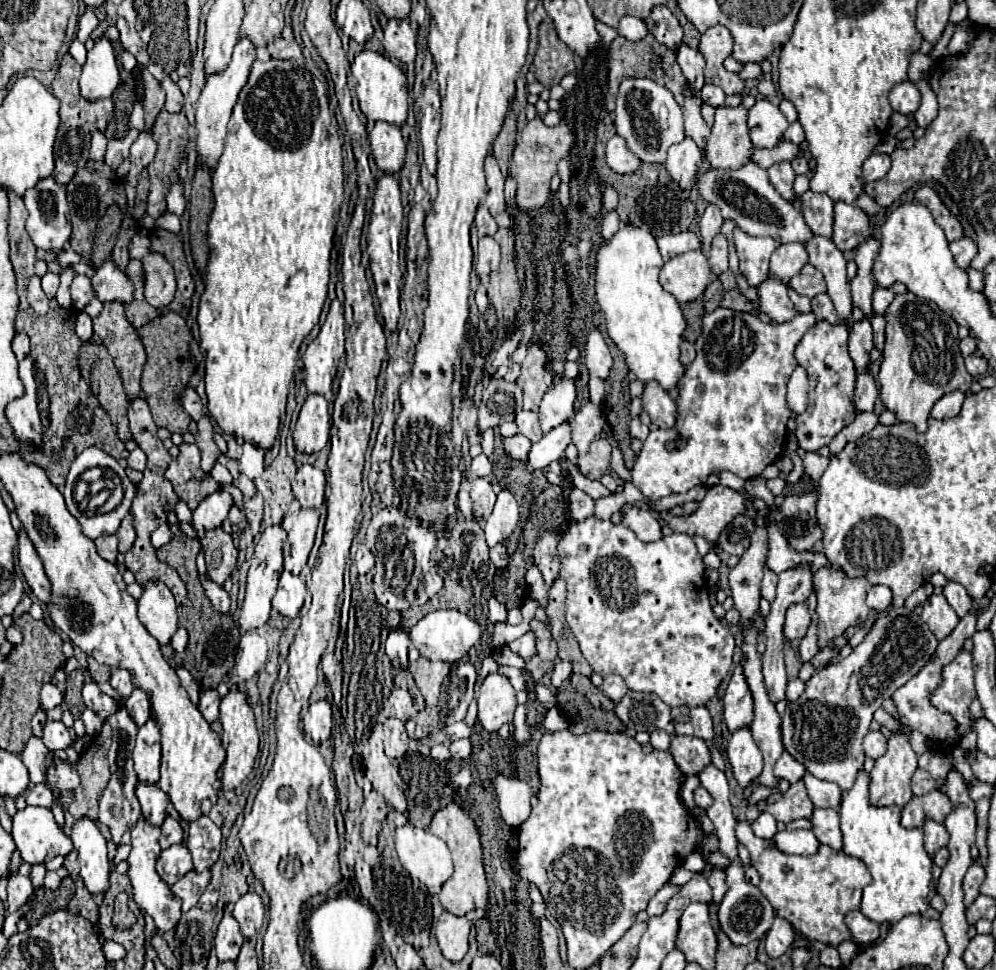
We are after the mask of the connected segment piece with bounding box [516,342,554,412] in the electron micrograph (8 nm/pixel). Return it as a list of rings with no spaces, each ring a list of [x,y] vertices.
[[[536,342],[530,344],[526,360],[522,362],[522,372],[516,380],[516,384],[524,392],[526,410],[538,412],[538,404],[540,404],[544,392],[548,390],[548,386],[552,384],[552,376],[554,374],[548,366],[548,358],[546,358],[546,352],[542,350],[542,346]]]

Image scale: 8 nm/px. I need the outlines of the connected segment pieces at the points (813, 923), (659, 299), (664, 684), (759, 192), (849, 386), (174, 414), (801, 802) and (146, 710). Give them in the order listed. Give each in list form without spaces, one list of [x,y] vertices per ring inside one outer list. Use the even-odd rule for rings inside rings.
[[[738,822],[736,836],[752,856],[752,866],[760,872],[760,892],[770,900],[776,914],[788,920],[798,932],[810,940],[820,940],[830,946],[838,946],[850,940],[850,930],[844,924],[844,916],[850,910],[860,908],[862,888],[872,882],[866,866],[844,852],[836,852],[830,846],[820,846],[814,856],[788,856],[780,852],[772,840],[754,836],[748,822]]]
[[[630,222],[620,226],[596,252],[596,302],[604,312],[608,336],[624,352],[626,364],[638,380],[656,380],[664,390],[670,390],[684,374],[678,356],[686,320],[676,298],[658,282],[662,264],[656,238],[648,230]]]
[[[586,518],[582,522],[576,522],[568,528],[568,532],[560,538],[558,542],[558,558],[560,558],[560,576],[566,580],[568,584],[568,596],[566,596],[566,620],[570,630],[574,632],[574,636],[580,642],[580,650],[584,654],[584,658],[588,660],[588,664],[594,668],[596,674],[600,674],[602,678],[610,676],[610,674],[618,674],[626,680],[630,690],[640,690],[640,692],[652,692],[658,694],[668,706],[704,706],[710,698],[714,698],[722,678],[728,674],[730,666],[732,666],[732,654],[734,654],[734,638],[728,630],[726,624],[722,624],[714,612],[712,606],[708,602],[708,586],[704,580],[704,562],[702,556],[698,554],[698,548],[694,544],[694,540],[688,534],[670,534],[660,538],[658,542],[642,542],[638,540],[638,536],[628,530],[622,524],[612,524],[610,520],[598,520],[598,518]]]
[[[748,162],[740,170],[708,168],[698,176],[696,188],[706,202],[714,202],[722,210],[724,218],[732,218],[736,226],[752,236],[772,236],[778,242],[798,242],[802,246],[814,236],[802,214],[774,190],[766,170],[756,162]]]
[[[816,322],[796,346],[796,360],[808,370],[810,380],[810,402],[804,414],[796,416],[796,436],[798,444],[804,450],[816,452],[822,446],[828,446],[836,432],[856,418],[854,410],[854,386],[856,386],[856,368],[848,354],[848,326],[840,322],[838,326],[830,322]]]
[[[166,312],[138,328],[138,334],[146,346],[148,362],[142,374],[142,390],[146,392],[146,402],[152,410],[154,422],[158,428],[168,428],[170,432],[188,432],[190,416],[178,406],[178,386],[188,386],[190,376],[196,372],[202,362],[198,342],[194,340],[186,320],[176,312]]]
[[[798,780],[796,784],[792,784],[778,802],[770,806],[766,806],[766,802],[758,802],[758,808],[768,810],[778,822],[784,822],[784,824],[790,824],[792,820],[798,820],[798,818],[810,818],[810,814],[814,812],[814,804],[806,794],[804,780]]]
[[[134,690],[132,696],[124,702],[124,708],[128,710],[130,718],[134,718],[136,726],[144,726],[146,720],[152,716],[150,714],[150,702],[148,702],[148,694],[144,690]]]

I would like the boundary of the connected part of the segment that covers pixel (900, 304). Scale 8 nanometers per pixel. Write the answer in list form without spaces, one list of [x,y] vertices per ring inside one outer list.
[[[912,292],[896,296],[884,318],[886,346],[878,374],[880,396],[886,408],[898,414],[900,422],[912,422],[918,432],[926,432],[934,402],[952,390],[968,392],[972,384],[972,376],[966,372],[958,348],[958,324],[938,310],[934,302],[918,298]]]

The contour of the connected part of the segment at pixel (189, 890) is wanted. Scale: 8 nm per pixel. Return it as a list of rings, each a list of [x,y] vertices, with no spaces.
[[[190,870],[188,874],[184,874],[174,886],[172,892],[182,900],[182,912],[188,912],[192,906],[198,904],[202,892],[206,890],[206,886],[210,884],[210,870],[204,872],[196,872]]]

